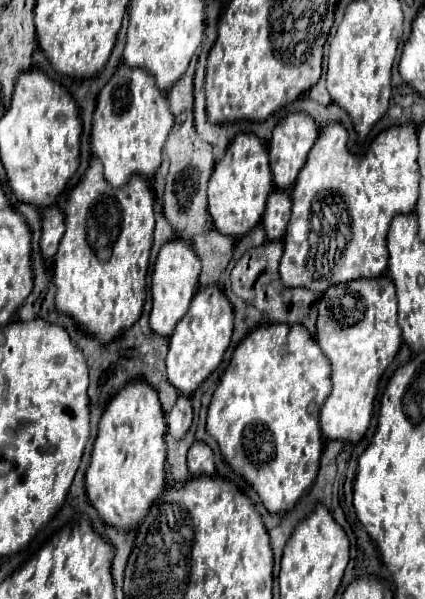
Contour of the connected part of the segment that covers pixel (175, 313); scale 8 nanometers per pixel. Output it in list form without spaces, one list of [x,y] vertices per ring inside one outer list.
[[[174,238],[172,242],[164,244],[158,260],[156,260],[156,268],[152,274],[152,312],[150,312],[150,328],[160,334],[170,338],[176,324],[184,318],[184,314],[188,312],[188,306],[198,290],[198,274],[200,274],[200,266],[198,266],[198,258],[194,258],[192,246],[186,246],[184,242],[178,242],[178,238]]]

